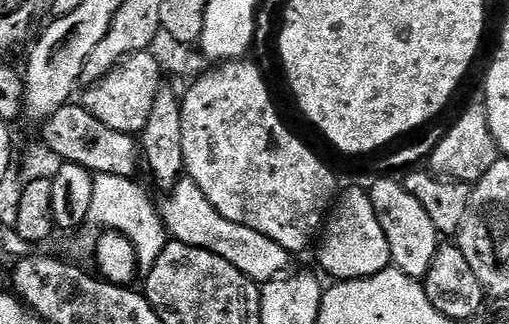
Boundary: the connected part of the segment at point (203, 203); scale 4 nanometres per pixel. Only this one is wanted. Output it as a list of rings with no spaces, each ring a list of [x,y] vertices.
[[[183,178],[166,196],[169,197],[165,205],[160,205],[159,211],[165,221],[166,233],[176,243],[190,244],[211,254],[219,254],[219,258],[227,258],[235,270],[247,274],[247,278],[257,281],[261,286],[290,271],[291,254],[286,248],[279,246],[279,242],[271,242],[271,238],[267,238],[267,234],[259,234],[259,230],[251,230],[223,218],[223,214],[219,214],[219,210],[207,202],[203,190],[199,190],[193,180]]]

